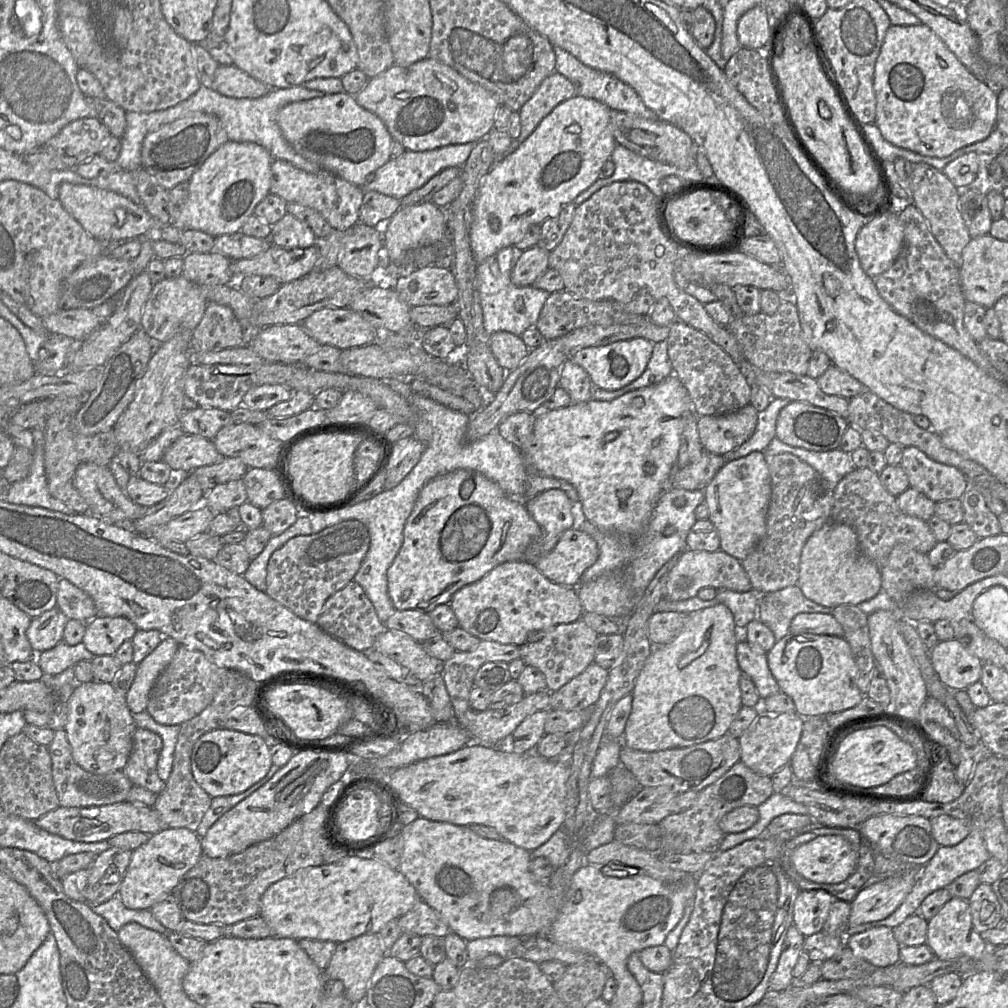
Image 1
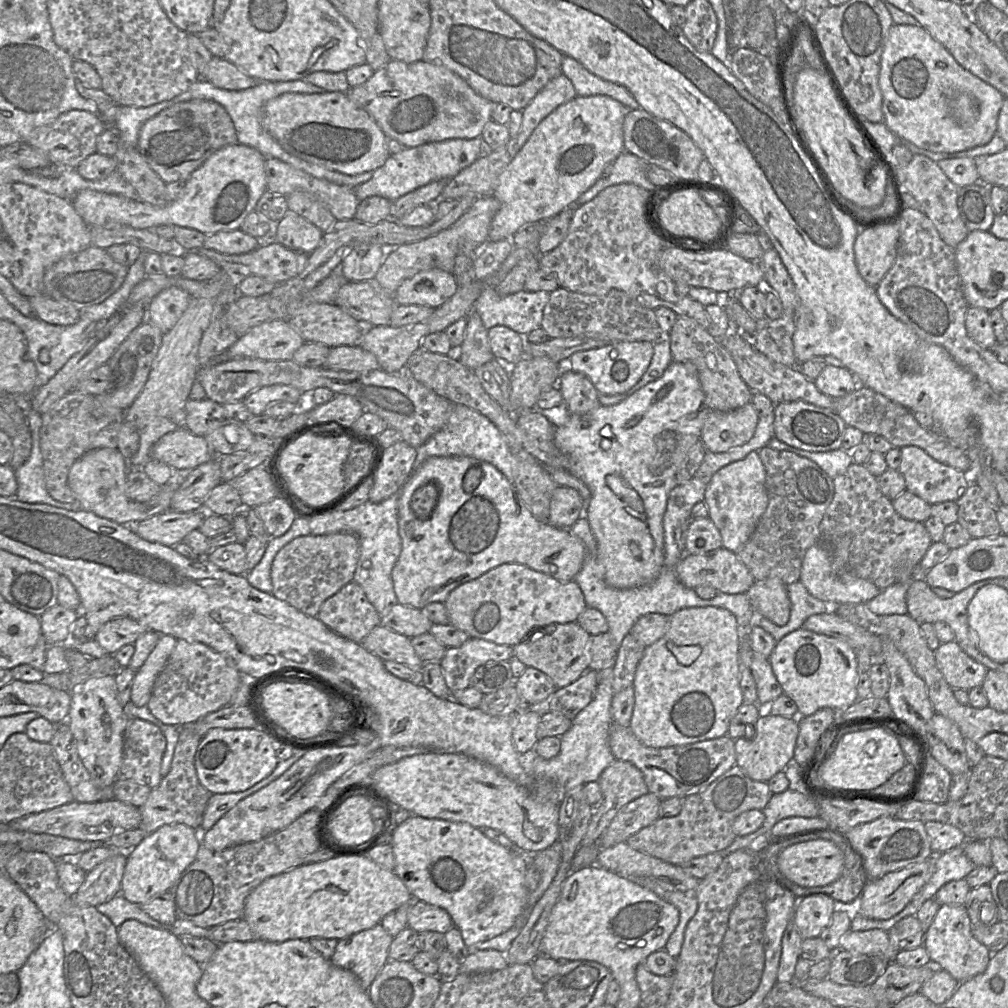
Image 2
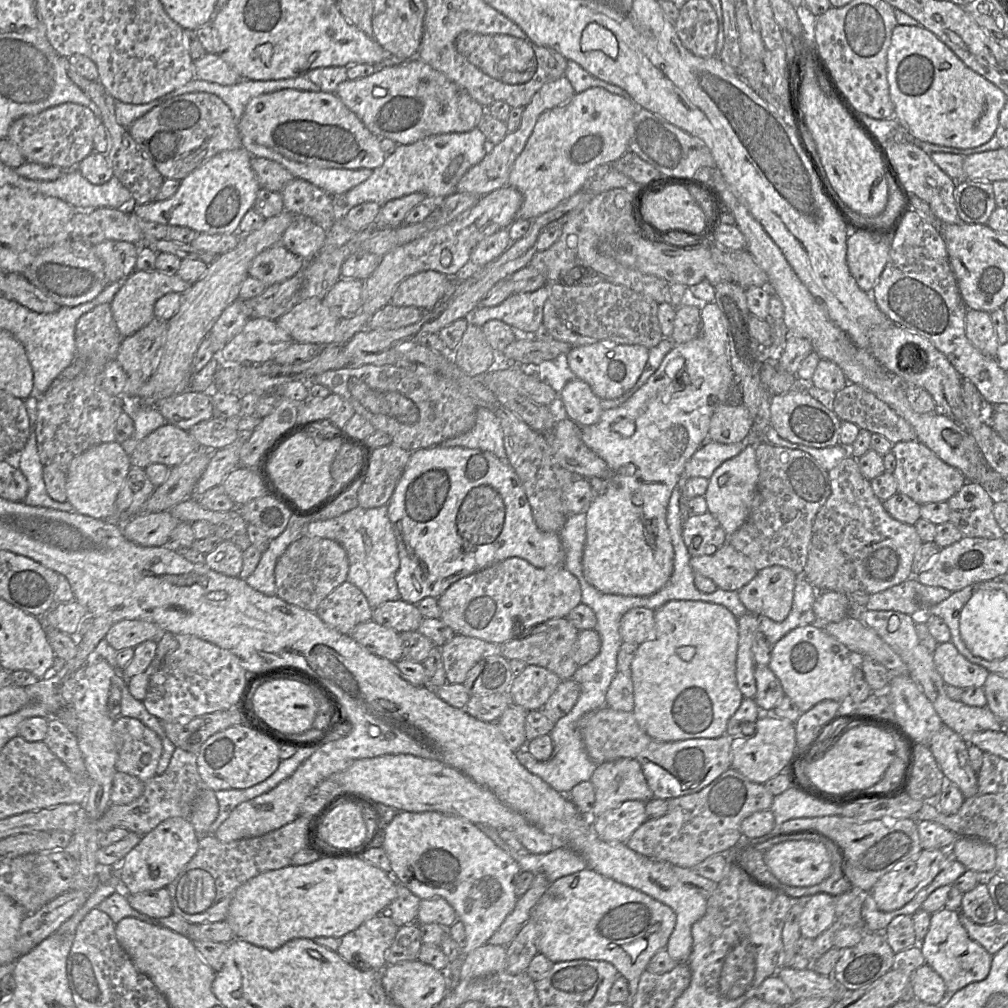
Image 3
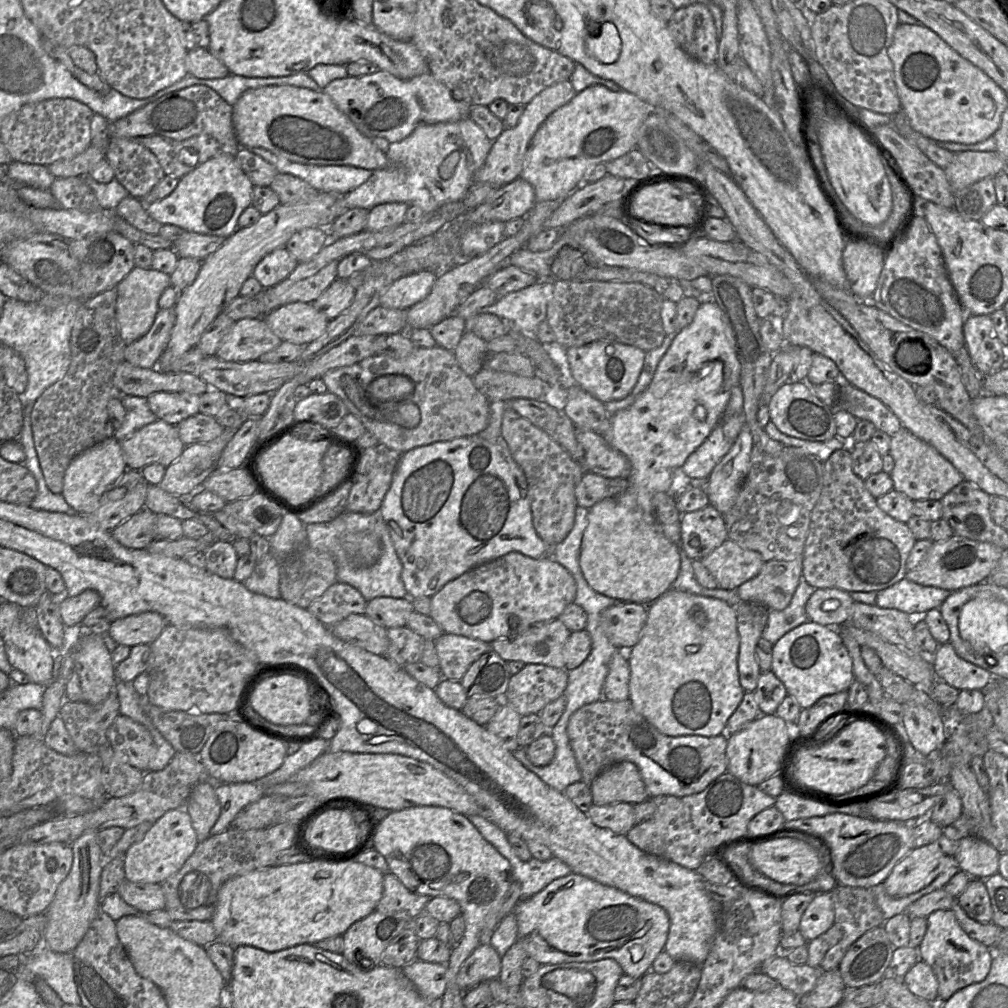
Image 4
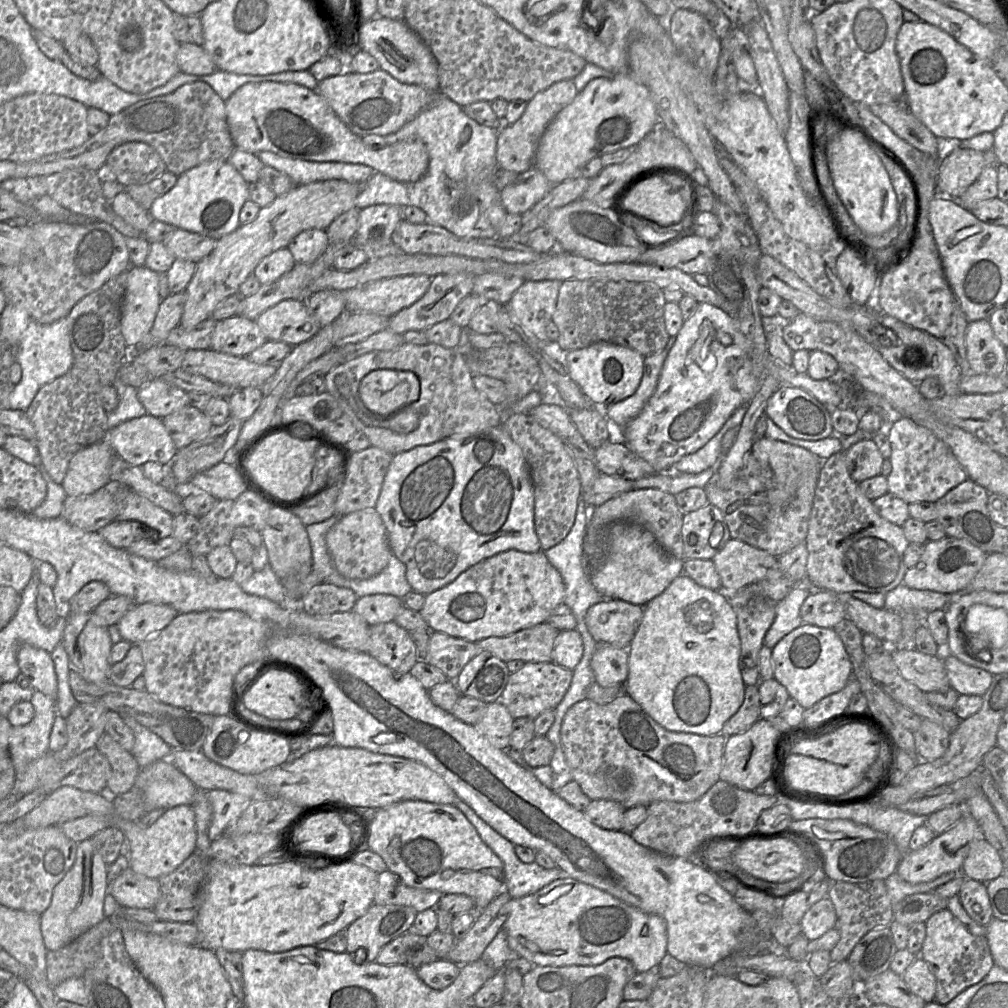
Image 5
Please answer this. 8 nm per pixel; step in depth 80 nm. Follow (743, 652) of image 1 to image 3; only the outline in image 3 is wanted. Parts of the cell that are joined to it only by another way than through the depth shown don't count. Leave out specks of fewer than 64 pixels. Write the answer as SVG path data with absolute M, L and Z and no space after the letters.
M756 665L754 676L757 688L754 700L763 713L772 713L775 706L784 697L782 685L766 665Z

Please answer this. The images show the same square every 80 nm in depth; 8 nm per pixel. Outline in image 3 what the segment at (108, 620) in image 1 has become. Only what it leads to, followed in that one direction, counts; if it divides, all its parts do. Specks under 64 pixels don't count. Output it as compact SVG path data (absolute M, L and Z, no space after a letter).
M124 619L115 623L106 633L104 639L116 651L135 648L144 641L155 640L161 635L159 626L146 620Z

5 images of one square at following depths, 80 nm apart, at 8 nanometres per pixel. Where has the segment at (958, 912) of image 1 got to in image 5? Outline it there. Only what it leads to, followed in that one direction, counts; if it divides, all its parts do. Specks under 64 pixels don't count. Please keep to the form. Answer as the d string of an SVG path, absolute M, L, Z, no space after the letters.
M947 908L931 915L925 924L926 936L919 957L927 962L936 978L935 1001L945 1006L966 988L980 982L989 973L994 961L986 936L969 933Z

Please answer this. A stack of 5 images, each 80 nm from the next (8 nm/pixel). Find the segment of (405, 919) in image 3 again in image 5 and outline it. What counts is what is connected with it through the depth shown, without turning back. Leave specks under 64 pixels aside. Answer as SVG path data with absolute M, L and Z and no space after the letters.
M386 869L378 874L373 903L376 905L406 905L417 912L436 908L443 893L406 885L401 878Z

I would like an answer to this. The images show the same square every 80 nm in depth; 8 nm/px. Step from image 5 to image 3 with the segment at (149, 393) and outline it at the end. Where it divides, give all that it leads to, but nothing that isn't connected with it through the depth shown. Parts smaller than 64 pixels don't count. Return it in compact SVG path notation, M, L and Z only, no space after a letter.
M186 391L164 398L154 406L168 423L189 432L196 424L213 417L210 392Z

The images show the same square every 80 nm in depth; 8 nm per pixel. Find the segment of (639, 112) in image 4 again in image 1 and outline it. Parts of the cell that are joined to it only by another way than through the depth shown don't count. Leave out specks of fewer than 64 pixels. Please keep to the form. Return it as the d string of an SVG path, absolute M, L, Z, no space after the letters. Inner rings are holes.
M575 95L555 106L515 150L496 160L481 179L470 209L469 241L477 264L501 249L513 246L530 225L541 224L547 218L556 217L564 205L573 202L599 178L602 166L617 144L611 132L610 111L607 105L595 99ZM491 218L499 222L498 231L492 231Z

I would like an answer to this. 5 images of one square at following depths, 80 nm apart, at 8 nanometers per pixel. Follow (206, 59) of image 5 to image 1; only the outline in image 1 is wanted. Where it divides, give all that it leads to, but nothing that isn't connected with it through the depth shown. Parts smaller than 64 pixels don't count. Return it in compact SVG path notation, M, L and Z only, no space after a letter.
M219 65L215 72L213 90L227 97L255 99L272 89L234 65Z

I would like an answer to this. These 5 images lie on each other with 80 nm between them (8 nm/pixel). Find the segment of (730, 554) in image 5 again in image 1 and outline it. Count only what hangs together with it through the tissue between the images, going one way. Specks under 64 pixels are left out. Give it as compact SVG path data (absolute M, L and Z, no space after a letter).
M685 549L679 556L676 564L670 570L664 586L664 598L671 601L682 601L695 597L704 587L717 590L732 590L748 592L752 590L750 578L737 558L721 549L715 552L692 551Z

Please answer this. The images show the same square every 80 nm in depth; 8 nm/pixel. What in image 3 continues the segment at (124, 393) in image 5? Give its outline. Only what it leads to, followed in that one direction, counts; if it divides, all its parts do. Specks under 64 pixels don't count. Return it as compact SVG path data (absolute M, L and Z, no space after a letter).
M122 397L124 410L132 417L135 428L133 436L122 443L129 455L140 441L168 422L154 406L142 403L132 397Z

